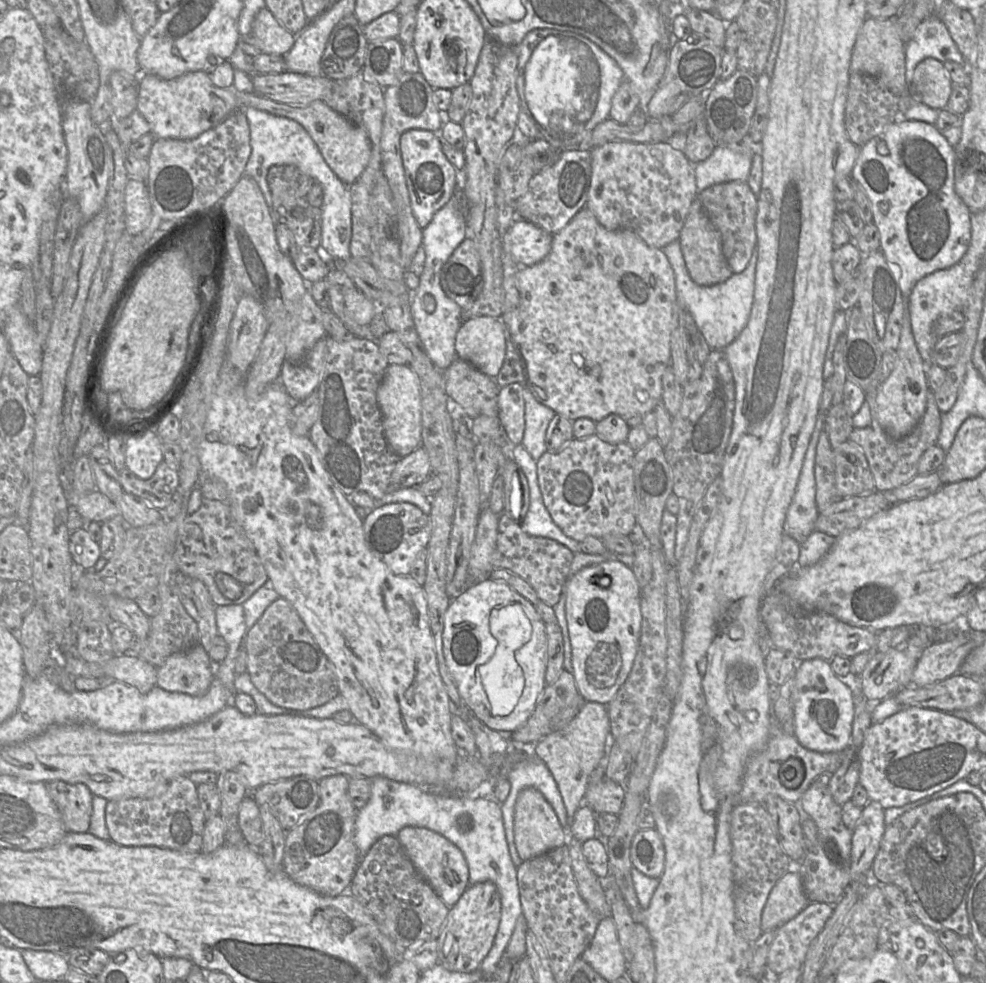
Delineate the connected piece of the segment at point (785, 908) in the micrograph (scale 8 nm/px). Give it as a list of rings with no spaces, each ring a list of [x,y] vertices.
[[[797,870],[787,871],[771,889],[761,915],[761,930],[777,930],[809,903]]]

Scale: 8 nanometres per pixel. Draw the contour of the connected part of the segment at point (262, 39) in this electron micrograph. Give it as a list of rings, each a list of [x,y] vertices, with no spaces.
[[[266,6],[254,18],[252,35],[258,41],[262,53],[279,56],[290,51],[296,36],[281,25]]]

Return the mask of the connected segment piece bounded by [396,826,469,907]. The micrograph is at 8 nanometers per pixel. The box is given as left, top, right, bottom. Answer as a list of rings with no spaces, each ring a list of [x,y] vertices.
[[[405,826],[396,837],[420,875],[441,900],[452,907],[469,886],[469,870],[462,851],[443,835],[424,827]]]

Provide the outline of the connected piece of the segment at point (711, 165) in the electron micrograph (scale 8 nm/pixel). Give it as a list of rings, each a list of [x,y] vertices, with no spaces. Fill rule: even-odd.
[[[744,143],[716,145],[712,154],[695,165],[698,193],[720,183],[747,183],[754,153]]]

